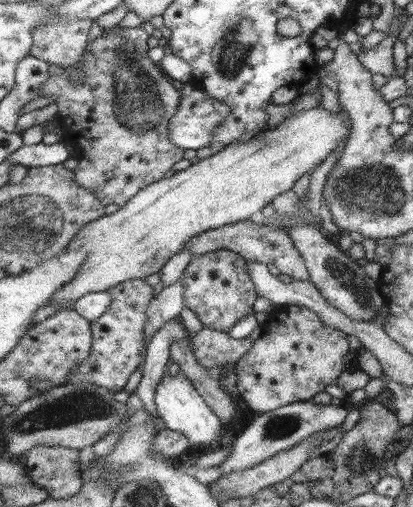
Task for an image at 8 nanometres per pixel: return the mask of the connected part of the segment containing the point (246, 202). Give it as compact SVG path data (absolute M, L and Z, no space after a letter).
M322 106L302 110L253 140L222 147L172 177L146 186L121 209L90 222L73 238L70 248L80 248L88 242L90 251L84 254L74 277L47 304L74 304L86 294L107 291L132 278L145 279L160 272L190 238L211 229L258 218L266 204L290 192L295 182L313 172L348 134L350 128L341 111L332 113Z

